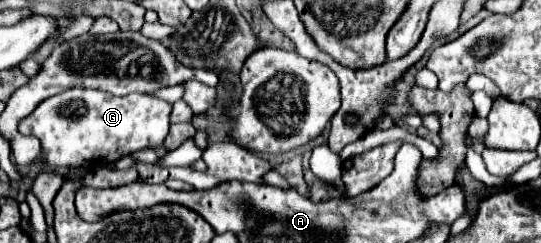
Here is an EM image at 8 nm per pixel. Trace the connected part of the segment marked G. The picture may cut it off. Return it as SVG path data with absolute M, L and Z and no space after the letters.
M69 89L59 95L53 95L39 103L31 115L19 121L19 133L21 135L35 135L41 141L41 157L27 167L17 165L17 171L21 175L27 175L35 179L45 167L75 167L75 169L97 169L101 165L109 165L125 155L131 155L141 149L155 149L169 133L169 113L171 105L167 101L155 99L151 95L139 95L131 93L125 97L107 95L105 91L95 89Z

